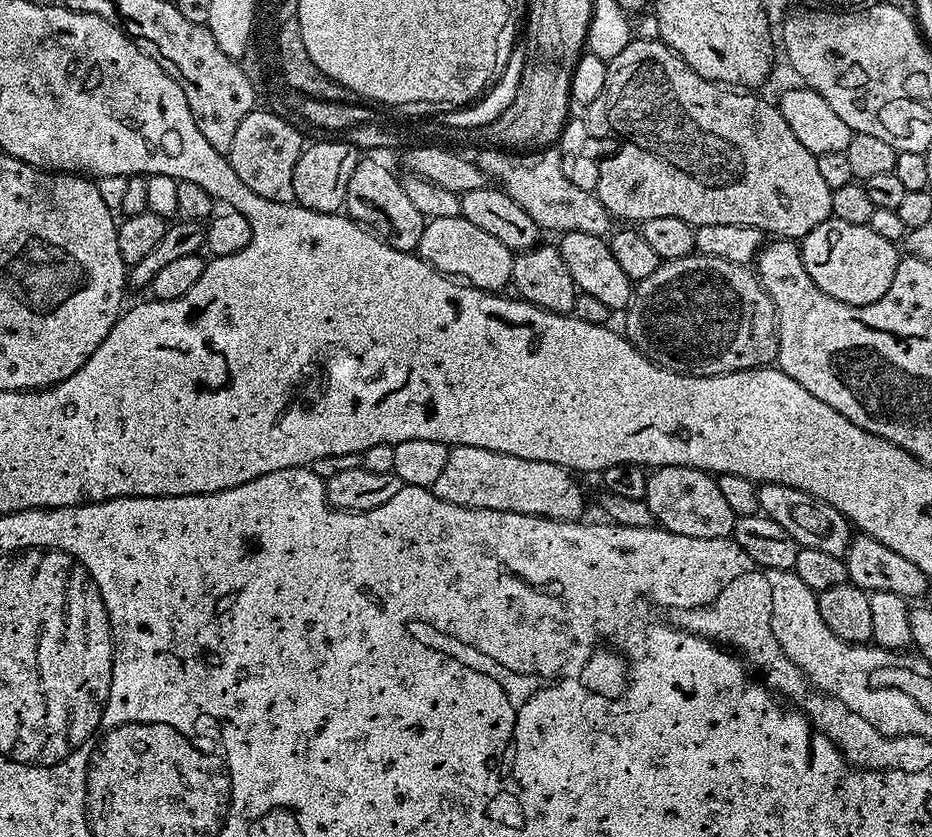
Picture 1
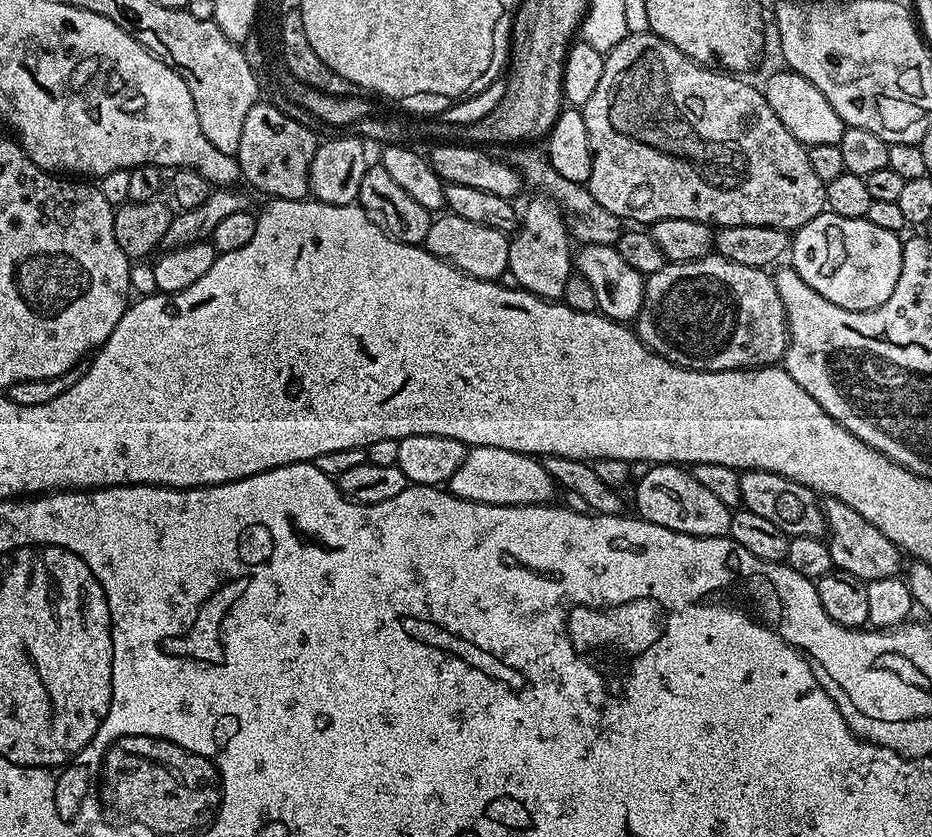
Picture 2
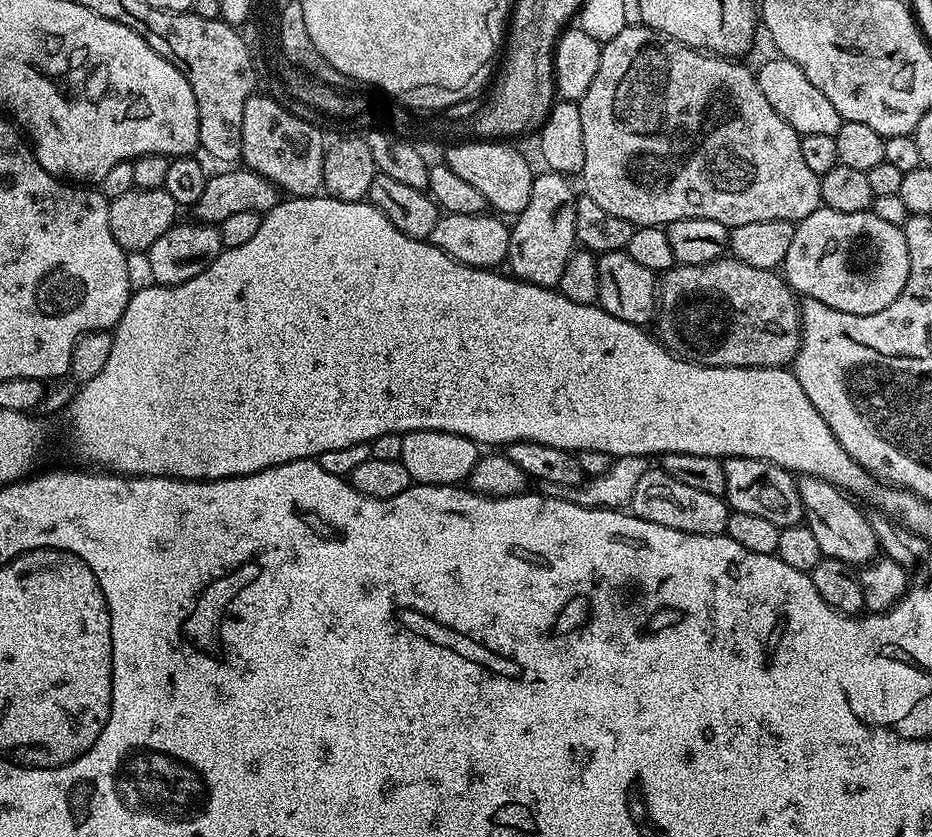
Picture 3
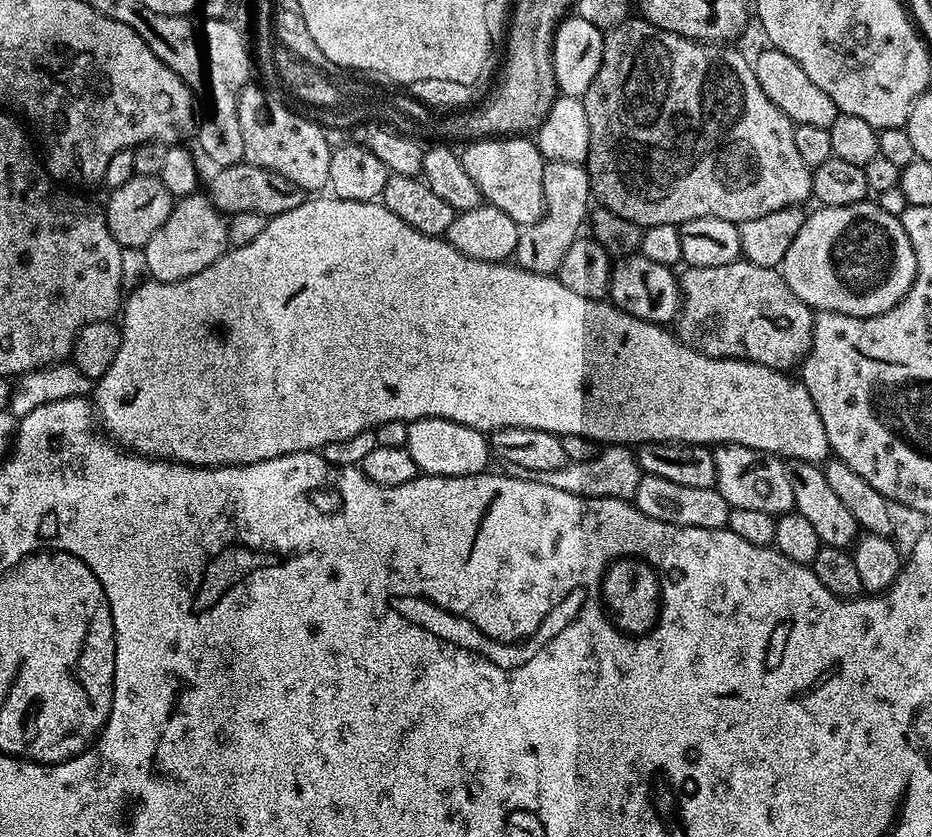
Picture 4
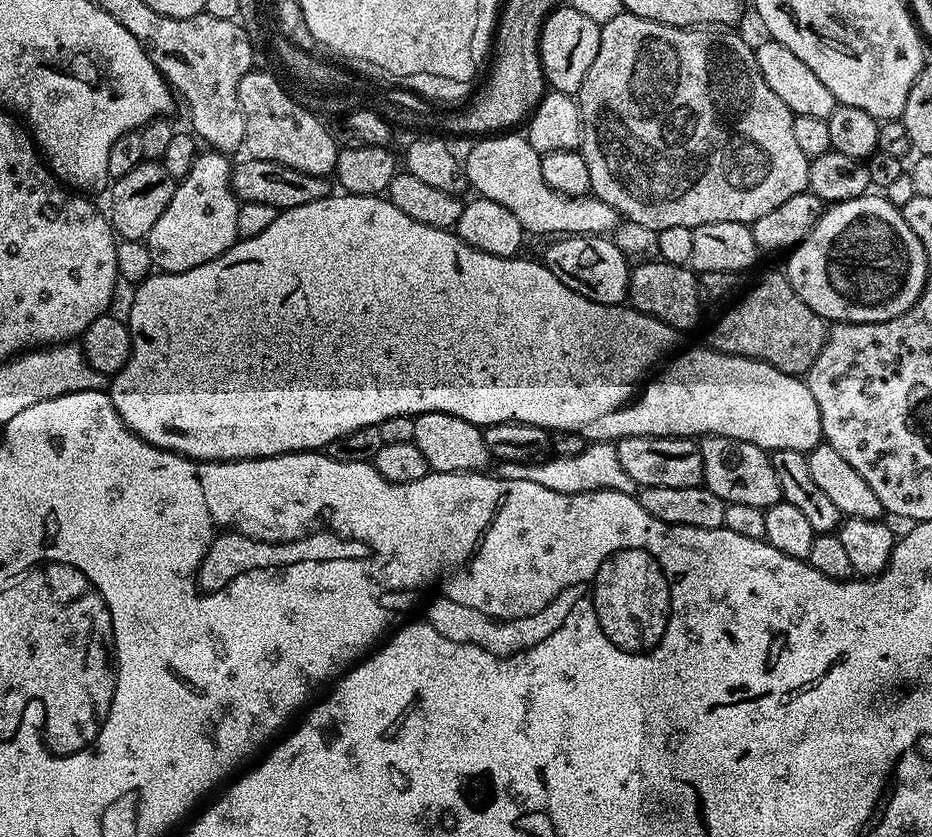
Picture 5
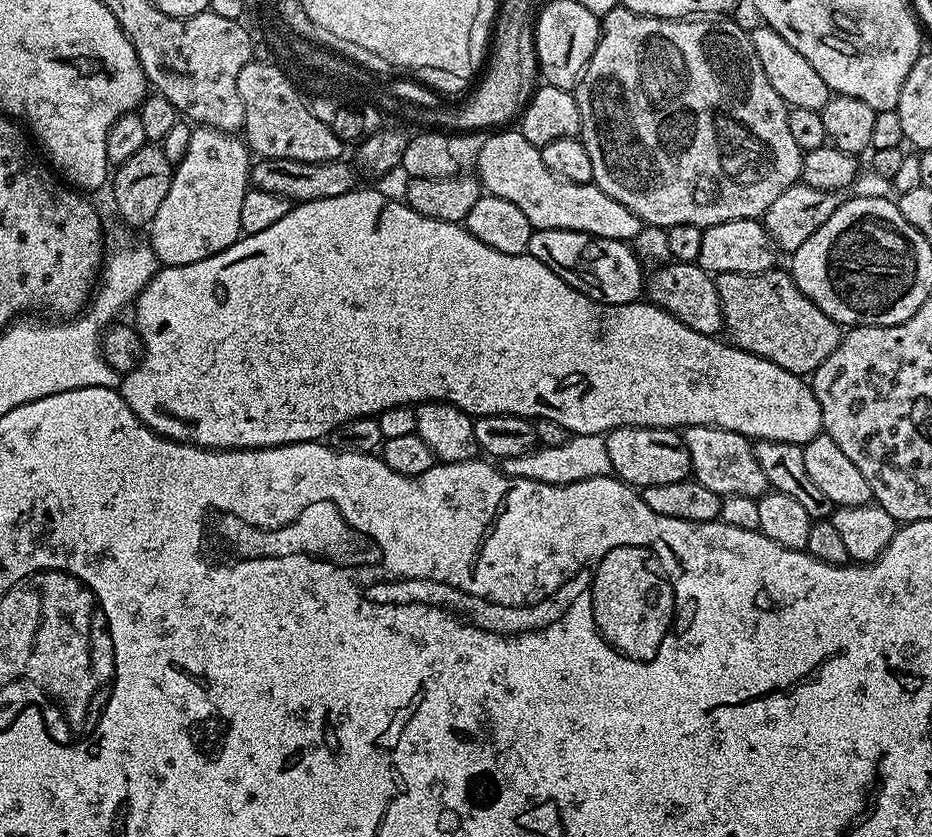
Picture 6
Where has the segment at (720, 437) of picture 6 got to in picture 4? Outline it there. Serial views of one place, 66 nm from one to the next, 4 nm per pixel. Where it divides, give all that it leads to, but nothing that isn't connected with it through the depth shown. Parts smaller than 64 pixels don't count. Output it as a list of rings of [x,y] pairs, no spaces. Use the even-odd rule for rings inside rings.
[[[721,444],[714,451],[716,491],[726,498],[729,509],[762,510],[780,517],[795,509],[794,490],[790,490],[787,463],[775,454],[759,452],[741,444]]]

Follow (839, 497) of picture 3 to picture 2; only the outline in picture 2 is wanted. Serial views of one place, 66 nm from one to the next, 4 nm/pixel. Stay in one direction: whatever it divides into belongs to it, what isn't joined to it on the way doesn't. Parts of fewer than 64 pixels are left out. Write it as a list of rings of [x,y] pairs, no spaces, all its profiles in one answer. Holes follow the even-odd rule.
[[[825,499],[822,507],[824,509],[826,543],[833,569],[839,570],[843,575],[853,576],[855,580],[861,582],[901,575],[901,553],[896,544],[890,542],[890,538],[886,538],[886,534],[882,534],[876,526],[866,522],[866,518],[862,518],[856,510],[850,510],[850,506],[846,506],[844,502]]]

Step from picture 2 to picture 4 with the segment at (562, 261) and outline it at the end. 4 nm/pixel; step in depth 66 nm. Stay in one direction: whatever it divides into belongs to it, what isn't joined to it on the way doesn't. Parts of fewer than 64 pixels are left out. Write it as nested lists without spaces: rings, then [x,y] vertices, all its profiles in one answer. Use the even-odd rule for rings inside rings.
[[[547,161],[542,170],[542,194],[544,195],[544,212],[533,224],[525,224],[518,234],[518,246],[514,260],[527,272],[551,276],[559,273],[562,258],[566,258],[566,250],[581,235],[580,227],[585,227],[590,216],[590,197],[585,194],[584,187],[590,183],[588,170],[584,164],[574,162]]]

